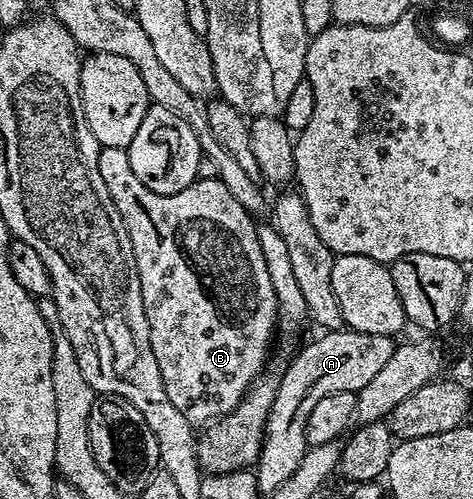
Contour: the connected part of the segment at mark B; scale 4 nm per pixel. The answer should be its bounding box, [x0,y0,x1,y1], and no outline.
[97,146,279,428]

